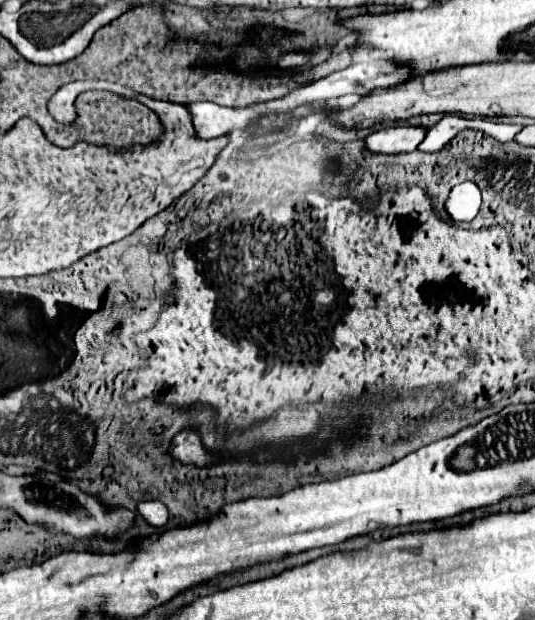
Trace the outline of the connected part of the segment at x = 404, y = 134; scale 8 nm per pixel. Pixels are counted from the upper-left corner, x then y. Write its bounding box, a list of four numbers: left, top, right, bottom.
[365,126,425,154]

